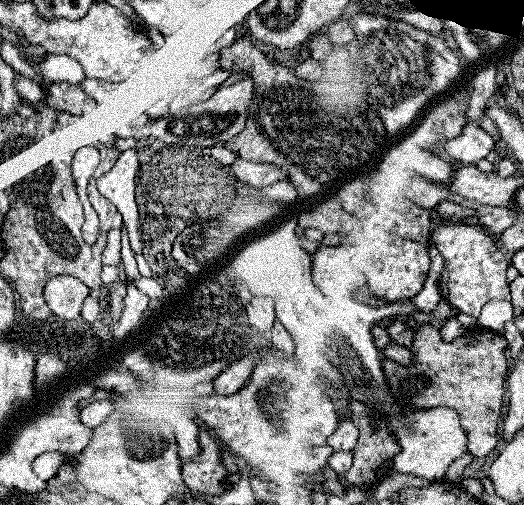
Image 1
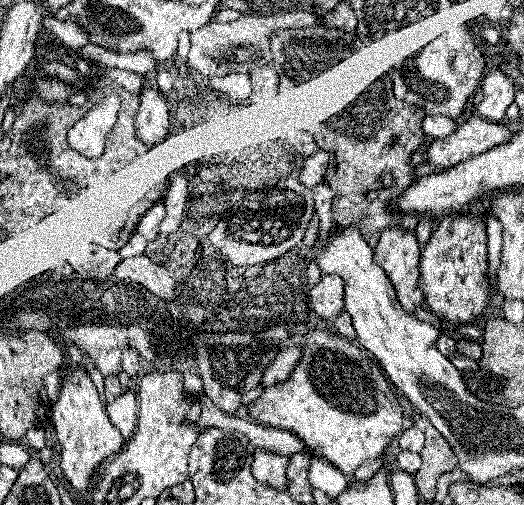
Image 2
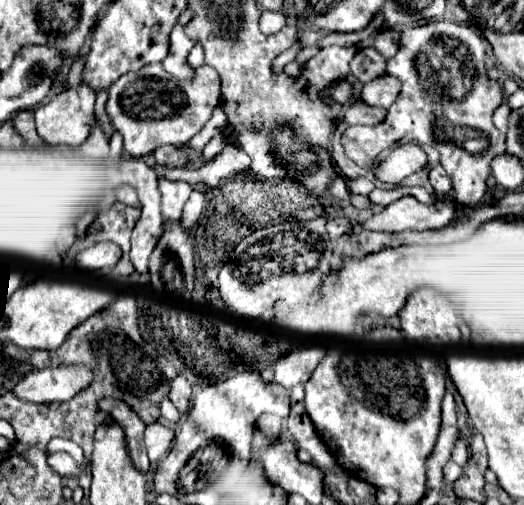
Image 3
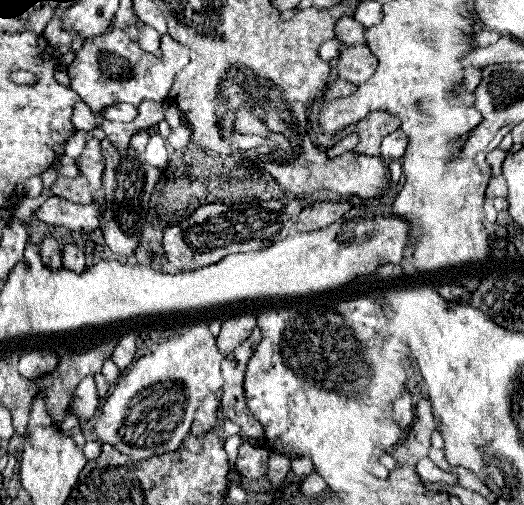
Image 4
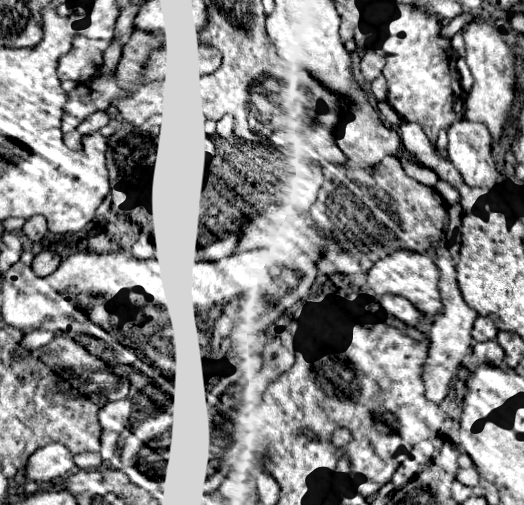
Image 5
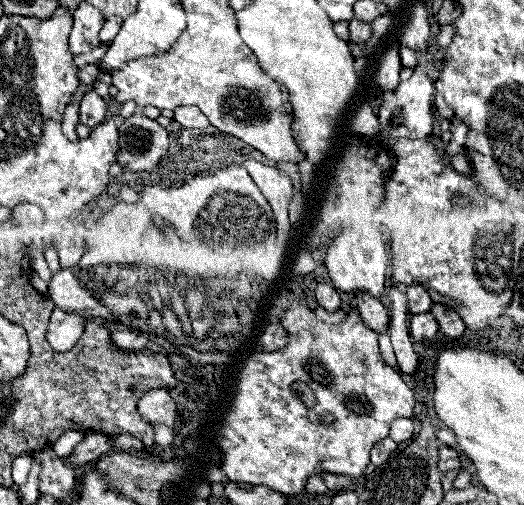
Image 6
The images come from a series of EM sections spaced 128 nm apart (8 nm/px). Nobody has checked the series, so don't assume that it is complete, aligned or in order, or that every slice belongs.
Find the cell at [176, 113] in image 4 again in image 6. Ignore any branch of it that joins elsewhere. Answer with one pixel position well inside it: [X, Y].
[191, 117]

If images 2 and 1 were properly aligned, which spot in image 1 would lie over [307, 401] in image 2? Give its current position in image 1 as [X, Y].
[234, 414]

